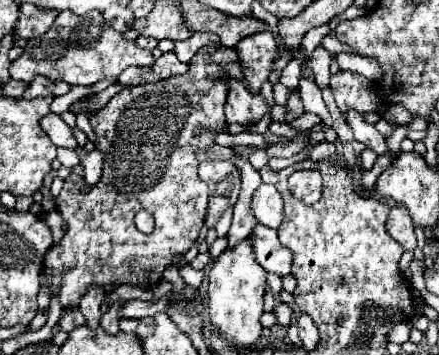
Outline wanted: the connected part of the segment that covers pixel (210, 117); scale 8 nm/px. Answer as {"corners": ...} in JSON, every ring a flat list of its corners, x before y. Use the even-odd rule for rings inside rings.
{"corners":[[209,46,201,48,189,62,189,70,185,74,121,90,103,110,89,118,95,132,95,148,105,154,101,180,95,186,89,186,89,190,83,190,87,182,77,174,71,174,65,180,61,194,55,198,55,206,67,224,67,230,65,236,47,250,43,264,51,298,57,298,63,304,63,310,69,306,77,308,91,286,103,288,105,292,111,292,121,284,149,288,149,280,151,286,155,286,163,278,163,270,171,264,171,258,175,254,185,254,197,240,209,198,207,184,197,176,197,152,209,152,211,146,215,146,217,134,227,128,223,108,227,102,229,80,245,82,243,66,237,58,215,62,211,50,213,48],[139,210,147,210,155,218,151,234,137,230,133,218]]}

